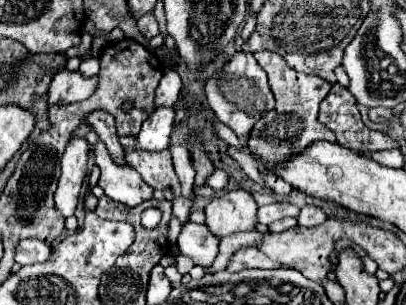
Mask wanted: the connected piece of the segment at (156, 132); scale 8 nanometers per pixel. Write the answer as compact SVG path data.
M155 108L155 112L141 126L141 132L137 136L139 146L147 152L167 150L171 126L173 126L173 116L175 116L173 108Z

